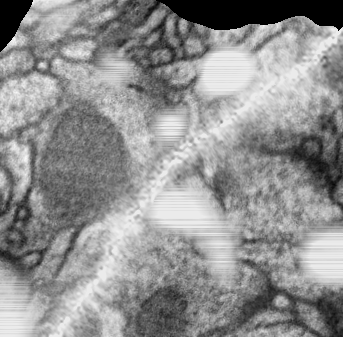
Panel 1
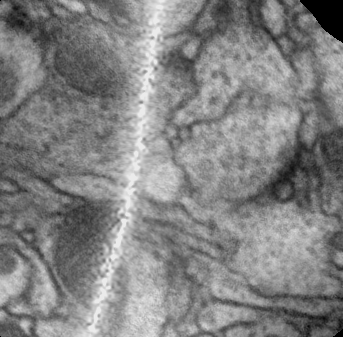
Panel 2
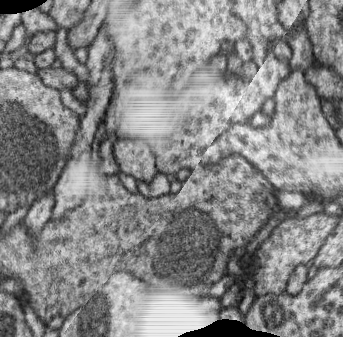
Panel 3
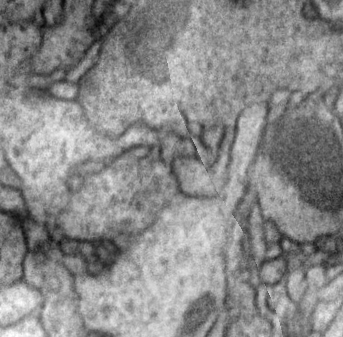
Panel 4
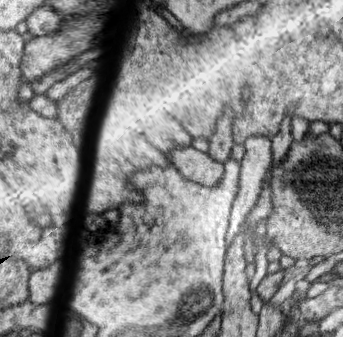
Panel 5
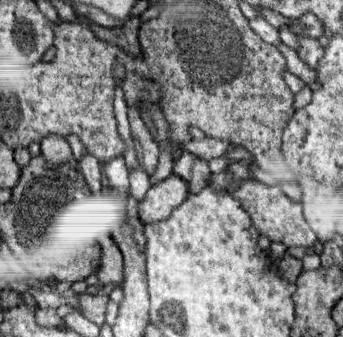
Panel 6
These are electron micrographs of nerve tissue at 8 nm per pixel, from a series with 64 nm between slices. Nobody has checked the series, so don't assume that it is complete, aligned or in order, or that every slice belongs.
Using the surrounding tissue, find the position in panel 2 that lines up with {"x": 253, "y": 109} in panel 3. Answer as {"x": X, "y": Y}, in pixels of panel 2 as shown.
{"x": 245, "y": 116}

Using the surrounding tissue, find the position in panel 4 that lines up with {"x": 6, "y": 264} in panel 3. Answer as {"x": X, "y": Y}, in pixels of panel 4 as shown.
{"x": 322, "y": 45}

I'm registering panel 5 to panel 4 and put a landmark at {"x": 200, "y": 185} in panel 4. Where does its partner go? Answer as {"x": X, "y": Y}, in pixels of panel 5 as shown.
{"x": 197, "y": 169}

